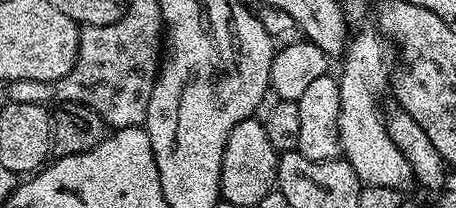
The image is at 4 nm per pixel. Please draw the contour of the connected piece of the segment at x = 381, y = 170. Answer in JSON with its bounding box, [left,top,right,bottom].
[338,29,413,190]

